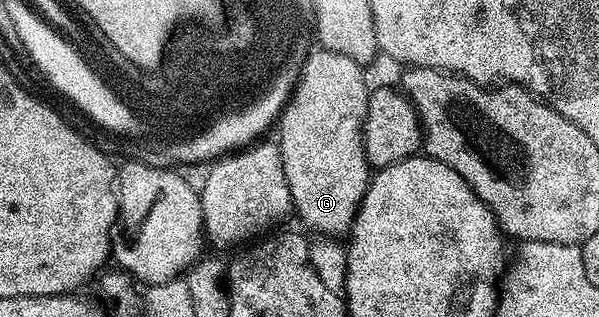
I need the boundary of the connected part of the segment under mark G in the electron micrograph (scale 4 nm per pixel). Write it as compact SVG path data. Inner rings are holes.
M310 51L300 65L299 75L292 85L292 95L279 117L279 147L283 158L283 174L287 174L287 185L290 186L292 211L313 234L321 238L341 238L348 233L365 192L369 189L371 169L363 150L361 128L365 125L371 88L365 85L365 76L361 72L364 72L362 65L343 54Z

